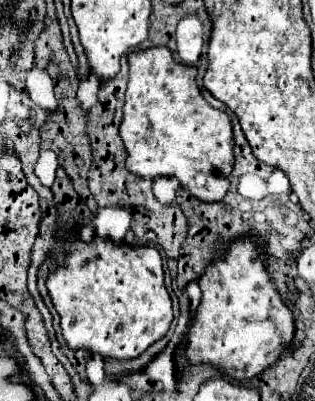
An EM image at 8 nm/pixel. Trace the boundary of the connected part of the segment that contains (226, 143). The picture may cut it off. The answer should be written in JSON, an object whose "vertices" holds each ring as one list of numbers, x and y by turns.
{"vertices":[[156,46,150,50,138,50,128,54,130,80,126,88,126,104,124,104,124,120,120,124,120,136,128,150,126,170,134,172,140,178,162,178,174,176,180,180,182,188,192,196,204,202,218,202,228,190,228,176,234,166,234,138,232,124,226,112,212,108,204,98,196,84,196,68,178,64,170,50,164,46]]}

